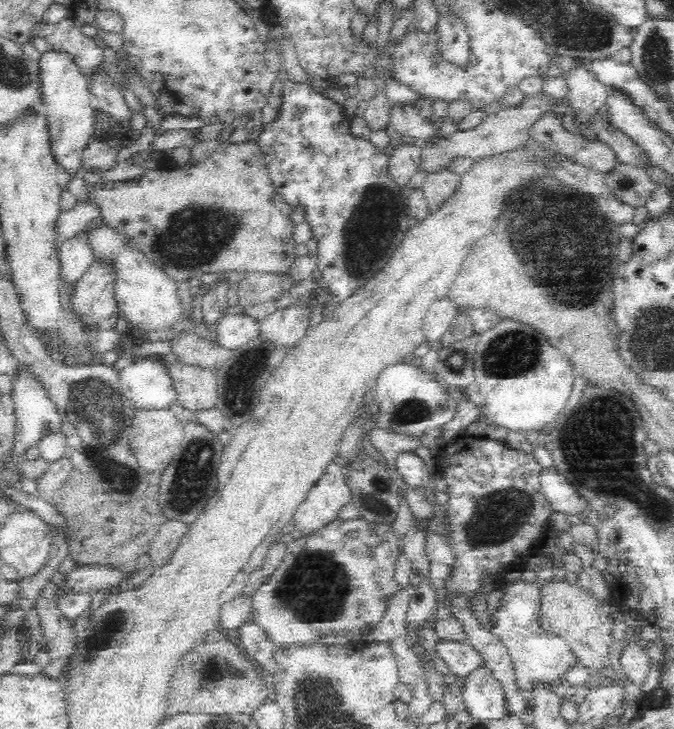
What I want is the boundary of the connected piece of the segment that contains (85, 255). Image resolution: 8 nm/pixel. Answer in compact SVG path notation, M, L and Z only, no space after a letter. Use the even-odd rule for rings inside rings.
M74 235L64 240L59 249L64 279L77 282L94 259L94 251L92 251L90 241L87 236Z

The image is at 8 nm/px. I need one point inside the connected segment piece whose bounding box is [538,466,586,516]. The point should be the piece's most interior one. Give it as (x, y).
(563, 498)

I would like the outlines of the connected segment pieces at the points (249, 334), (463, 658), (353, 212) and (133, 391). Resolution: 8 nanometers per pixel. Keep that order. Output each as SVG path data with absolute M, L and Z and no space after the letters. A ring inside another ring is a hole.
M242 314L226 315L218 322L216 341L224 349L235 350L253 340L260 333L260 323Z
M440 641L436 646L435 655L440 656L448 665L451 678L465 678L470 676L474 670L487 668L480 651L470 646L469 643Z
M286 81L283 87L283 94L281 96L282 106L280 106L280 112L278 118L274 122L265 126L262 134L259 136L260 145L263 146L263 150L266 158L266 165L268 165L268 171L270 171L270 178L272 183L276 187L276 191L286 199L286 202L290 206L296 207L299 204L304 206L306 210L305 220L312 228L312 234L318 242L318 268L321 272L321 286L330 294L335 300L340 302L353 296L355 290L361 288L366 284L375 274L378 274L382 267L392 258L397 246L400 246L400 242L404 238L406 230L411 225L412 221L407 214L407 207L405 206L405 194L403 188L396 184L391 178L388 172L389 150L380 150L374 148L367 140L356 138L350 132L350 118L344 114L344 109L330 100L328 97L324 97L322 91L319 91L316 87L311 86L308 82L304 84L296 84L291 81Z
M137 357L118 372L124 396L137 411L169 409L176 403L169 366L159 357Z

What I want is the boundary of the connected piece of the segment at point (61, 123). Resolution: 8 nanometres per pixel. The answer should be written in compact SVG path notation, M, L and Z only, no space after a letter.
M64 49L46 50L39 59L40 79L44 109L50 125L49 139L56 162L66 168L68 174L82 172L81 153L89 144L88 139L98 127L96 107L88 88L87 77L80 69L74 55Z

